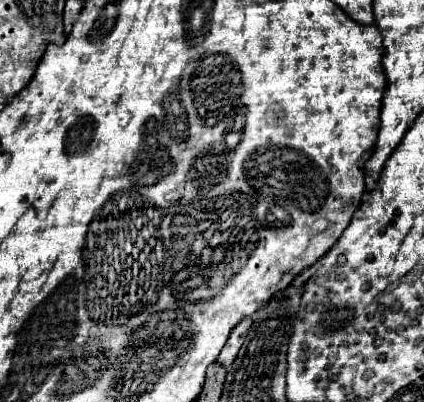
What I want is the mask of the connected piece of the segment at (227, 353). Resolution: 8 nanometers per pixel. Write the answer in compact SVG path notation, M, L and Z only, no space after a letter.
M247 317L247 319L243 319L243 323L239 323L239 327L235 327L235 331L231 331L231 335L229 335L229 339L227 339L227 343L225 343L219 359L217 359L219 365L229 367L235 361L235 357L237 357L243 341L245 341L249 329L251 329L251 319Z

